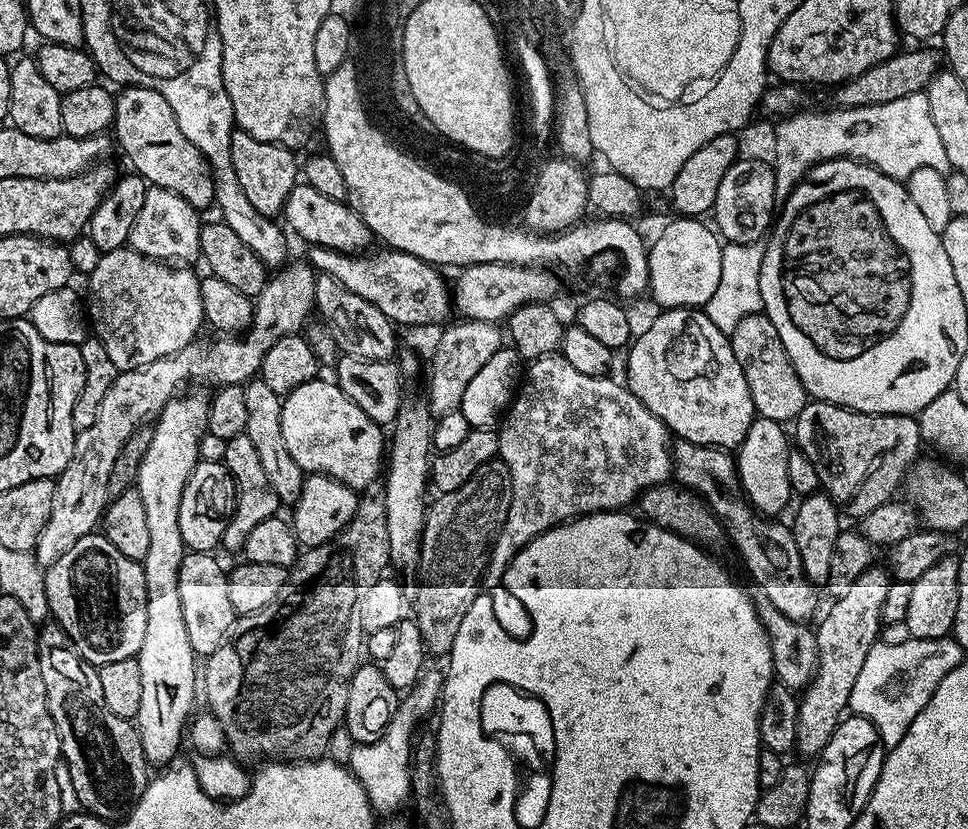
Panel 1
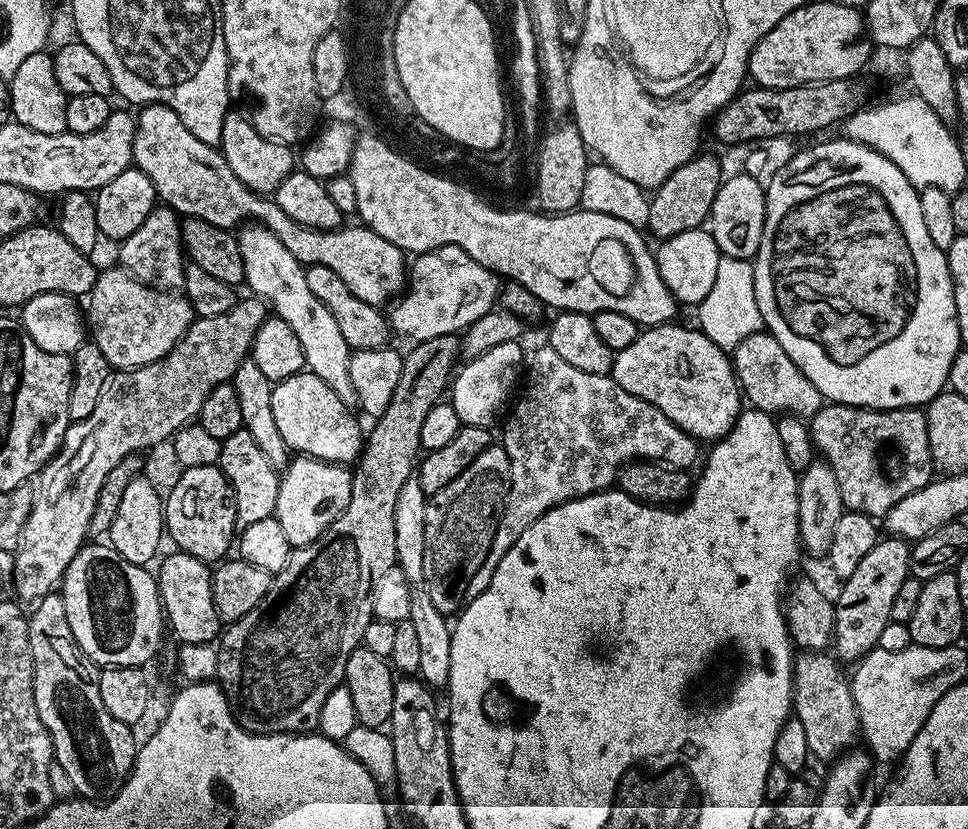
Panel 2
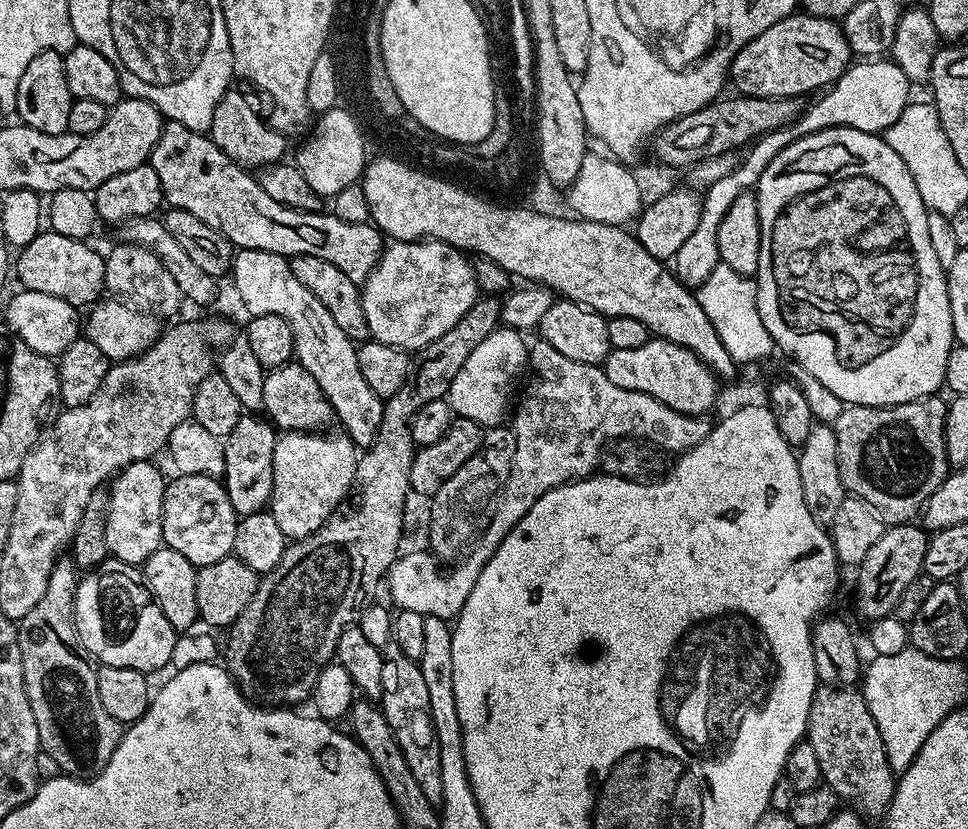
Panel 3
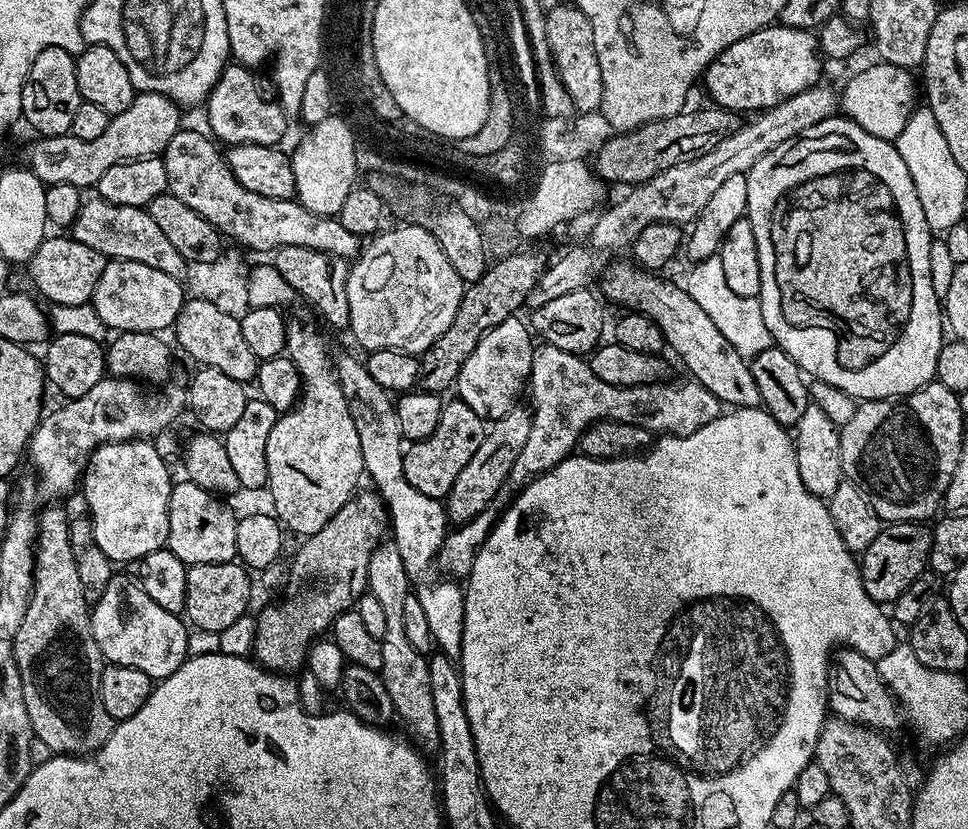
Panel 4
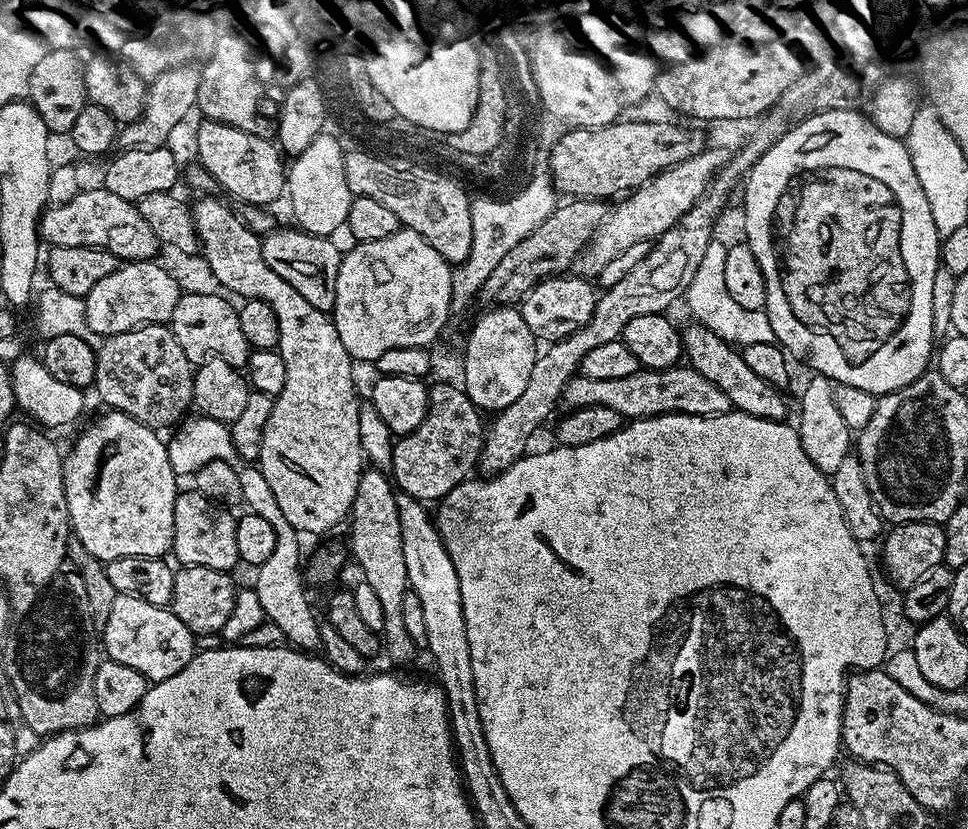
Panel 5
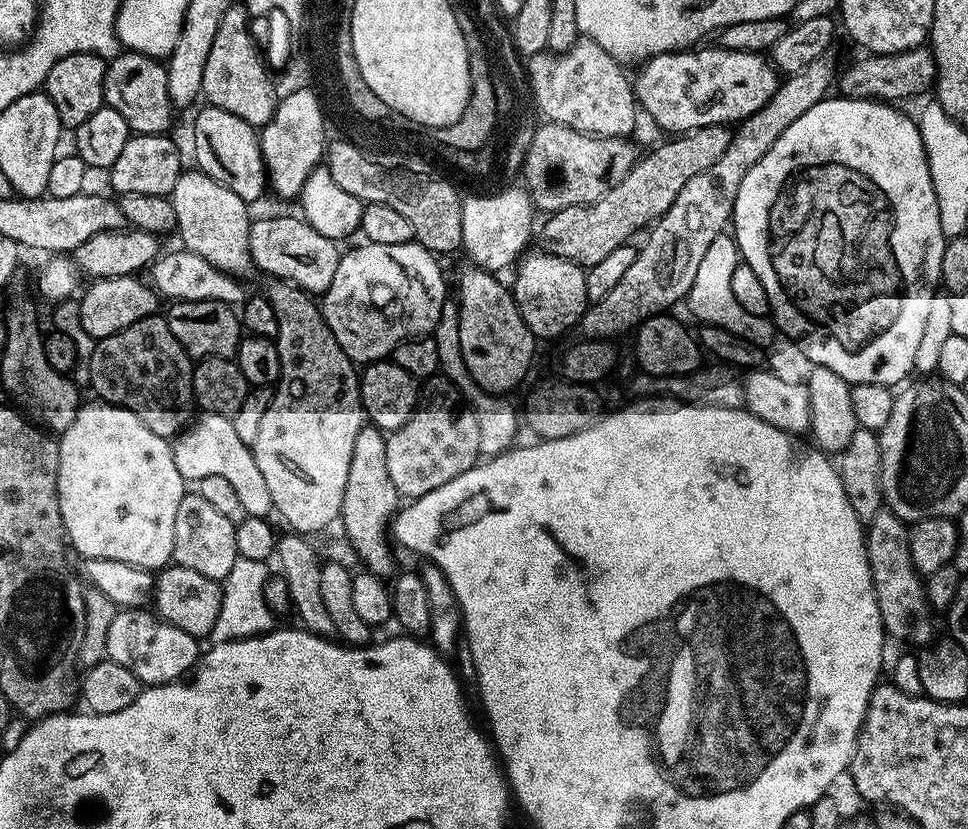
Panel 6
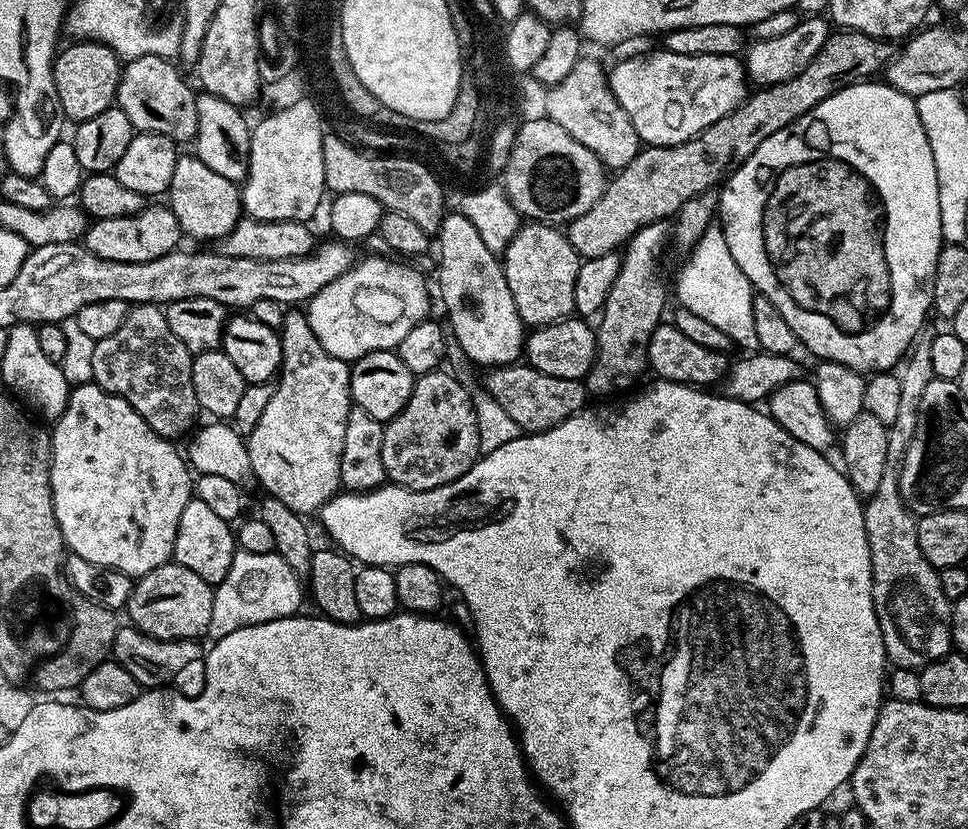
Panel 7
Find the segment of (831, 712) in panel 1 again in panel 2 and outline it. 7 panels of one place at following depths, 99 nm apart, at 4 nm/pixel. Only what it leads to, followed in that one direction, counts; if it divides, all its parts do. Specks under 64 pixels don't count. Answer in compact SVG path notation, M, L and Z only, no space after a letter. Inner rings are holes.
M895 538L877 539L874 550L870 550L870 554L866 554L866 558L862 558L862 563L855 568L854 574L850 574L850 578L843 581L841 588L844 589L841 590L840 597L837 595L834 600L836 605L834 652L841 661L852 660L851 662L859 662L867 652L872 651L883 641L884 631L892 618L890 606L894 606L894 598L898 595L898 589L902 586L902 582L906 582L906 578L910 574L908 563L910 562L911 553L912 550L907 540Z

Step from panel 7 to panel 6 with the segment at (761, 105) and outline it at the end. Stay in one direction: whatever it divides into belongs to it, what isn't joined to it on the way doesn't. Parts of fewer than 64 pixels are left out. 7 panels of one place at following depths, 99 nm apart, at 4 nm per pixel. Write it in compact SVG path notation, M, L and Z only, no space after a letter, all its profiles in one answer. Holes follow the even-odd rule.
M711 124L705 128L696 128L693 132L677 135L675 138L669 139L672 140L669 144L660 144L653 152L648 152L645 156L643 153L630 170L630 174L626 174L626 178L622 178L622 182L618 182L618 186L606 190L606 194L602 194L602 198L598 198L593 204L566 206L562 210L551 213L545 219L548 221L545 222L544 229L541 232L539 229L538 232L538 240L540 236L541 242L544 243L541 244L543 251L566 258L570 262L579 264L585 270L598 266L598 262L602 262L602 258L608 257L613 250L618 250L618 246L629 243L635 232L643 233L649 226L661 220L666 214L666 210L670 210L670 206L674 206L674 198L678 198L678 194L682 194L682 186L686 186L686 182L690 182L690 178L694 178L694 174L702 174L702 170L714 166L714 162L718 162L718 158L722 158L722 154L726 154L726 146L730 146L732 134L731 127Z

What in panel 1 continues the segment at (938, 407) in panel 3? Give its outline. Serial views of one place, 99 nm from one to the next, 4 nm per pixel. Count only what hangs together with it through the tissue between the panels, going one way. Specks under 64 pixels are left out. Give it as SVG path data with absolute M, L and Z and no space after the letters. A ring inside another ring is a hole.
M812 398L809 399L804 409L796 416L794 427L796 427L796 436L794 432L795 447L799 449L799 451L804 452L806 458L810 458L810 462L814 462L814 470L818 470L821 489L827 492L830 499L832 499L837 506L848 504L848 512L853 518L870 514L870 510L878 510L878 506L889 503L889 501L895 497L892 495L894 495L895 492L899 493L901 491L905 476L907 476L908 472L912 469L912 465L916 463L918 457L921 455L920 446L922 447L922 439L920 426L917 417L912 414L906 416L877 416L874 412L855 412L852 408L844 408L841 404L831 404L825 400Z

